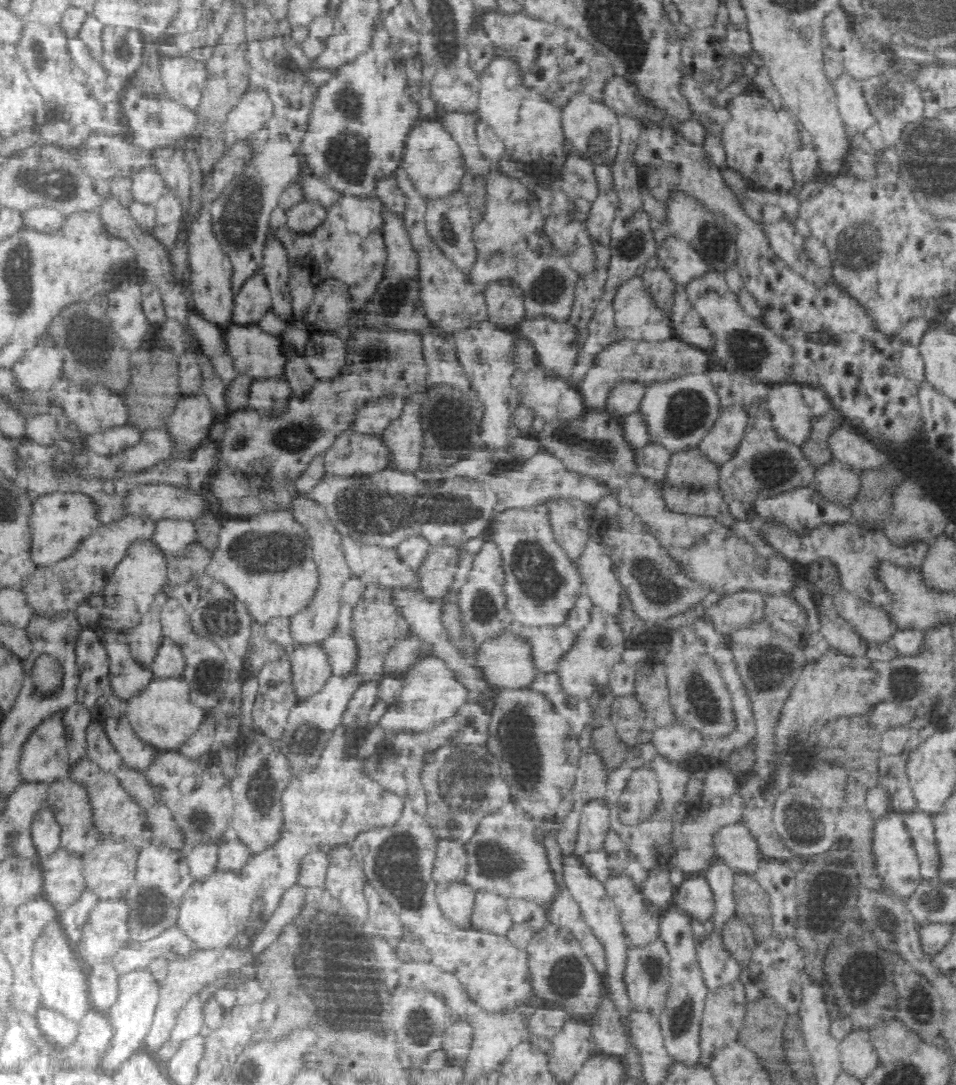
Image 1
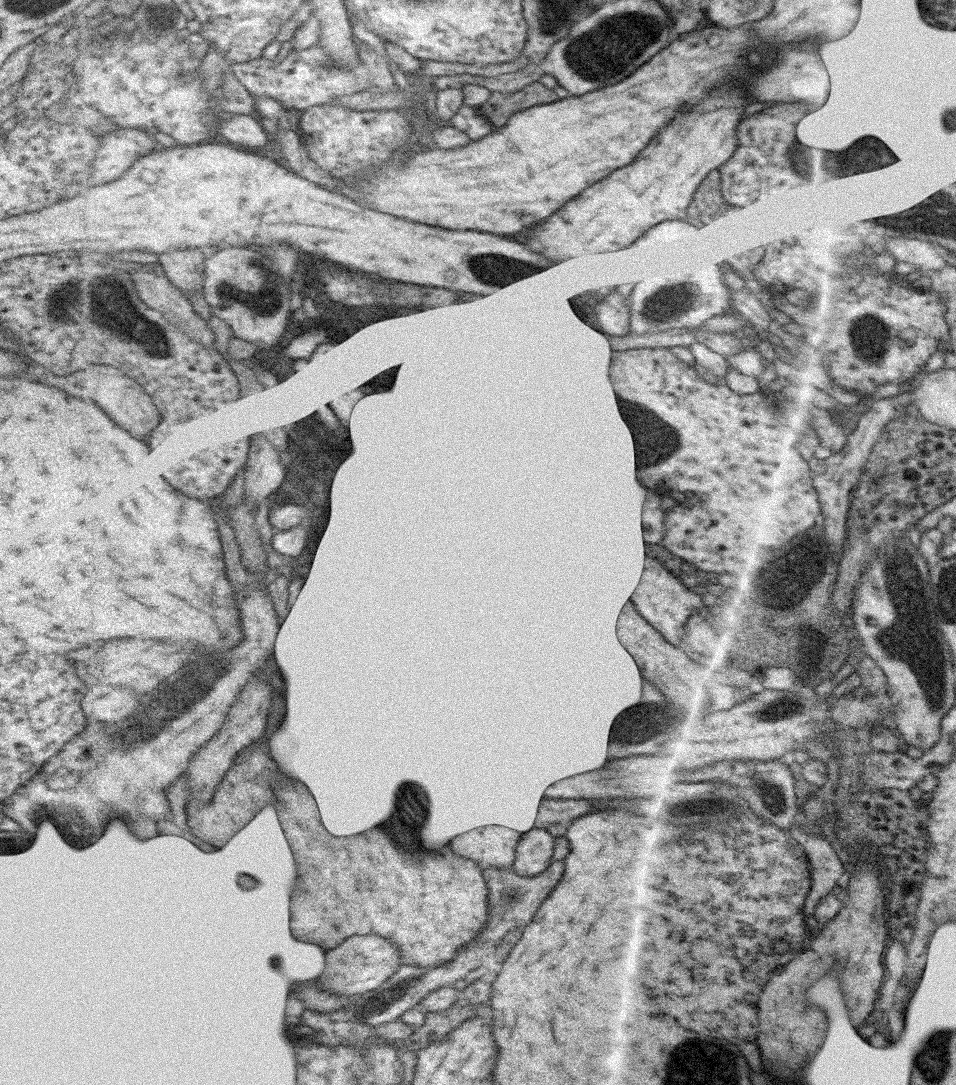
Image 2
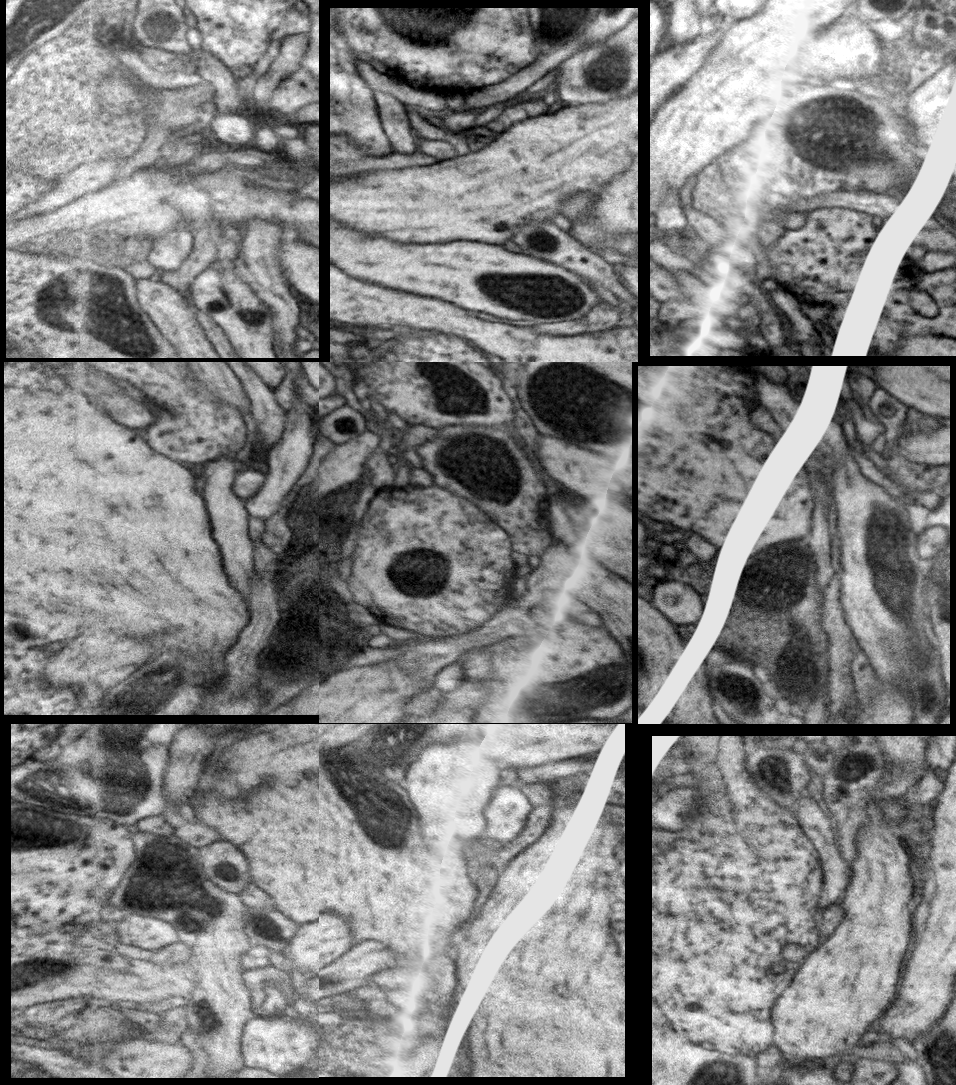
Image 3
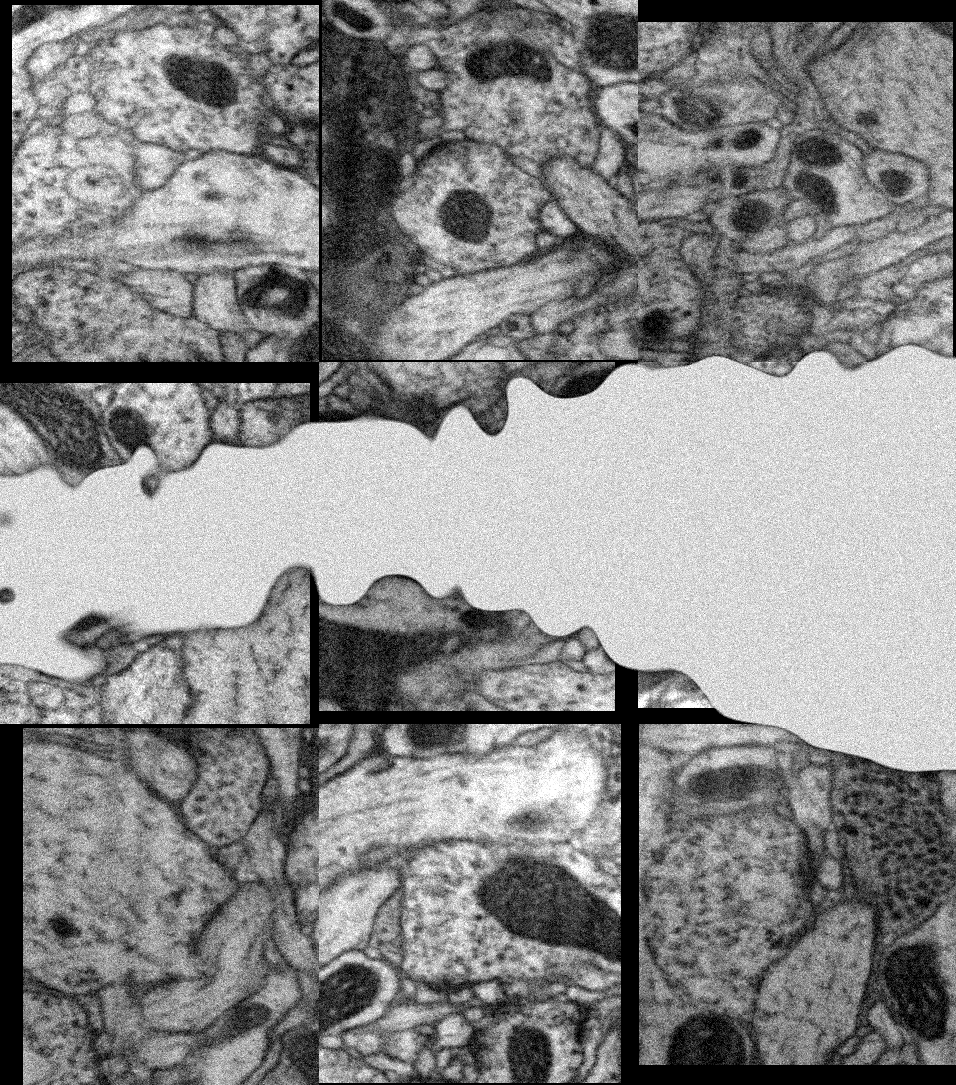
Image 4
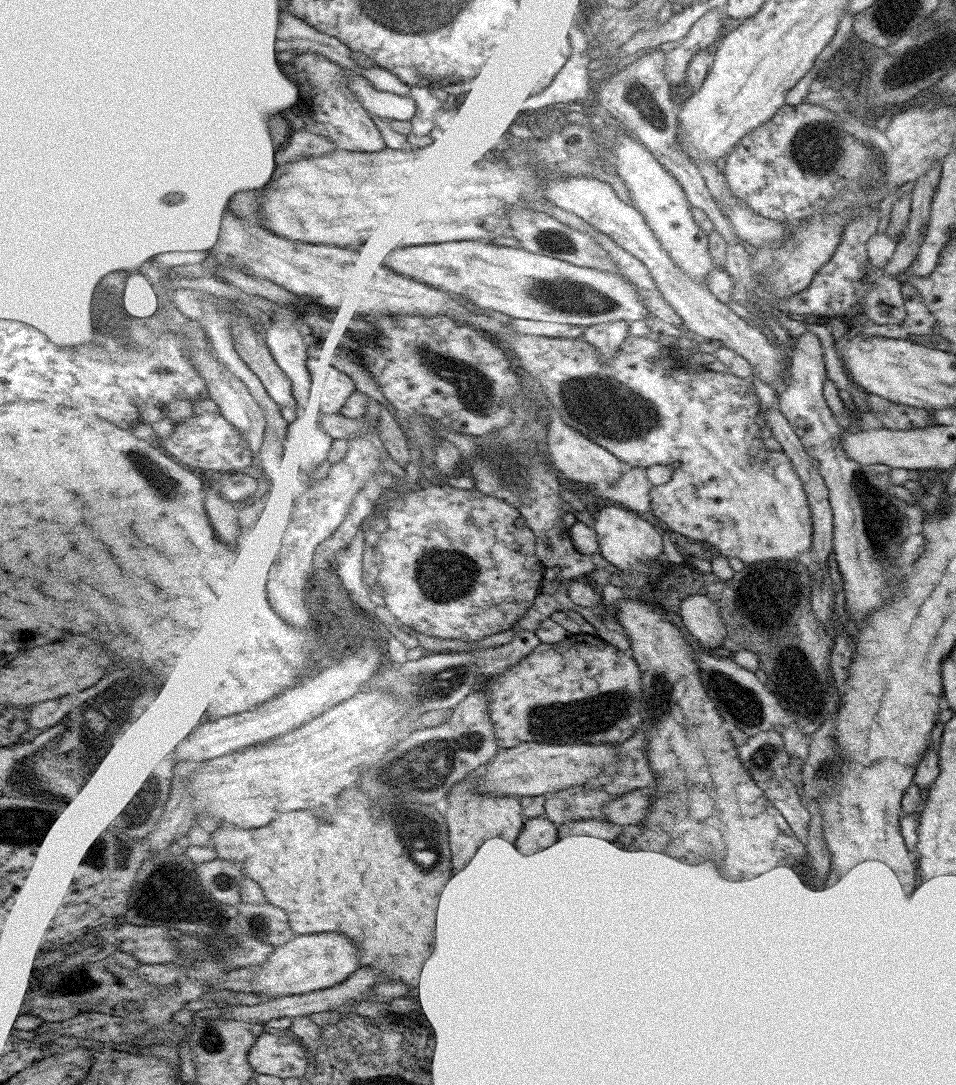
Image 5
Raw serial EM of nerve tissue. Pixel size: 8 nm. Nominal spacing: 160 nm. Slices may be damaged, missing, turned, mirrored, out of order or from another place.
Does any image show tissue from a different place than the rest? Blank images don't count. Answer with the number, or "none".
1

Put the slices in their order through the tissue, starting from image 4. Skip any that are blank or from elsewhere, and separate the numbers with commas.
4, 2, 3, 5

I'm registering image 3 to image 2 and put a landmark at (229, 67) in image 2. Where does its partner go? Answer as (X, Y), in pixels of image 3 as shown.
(236, 76)

